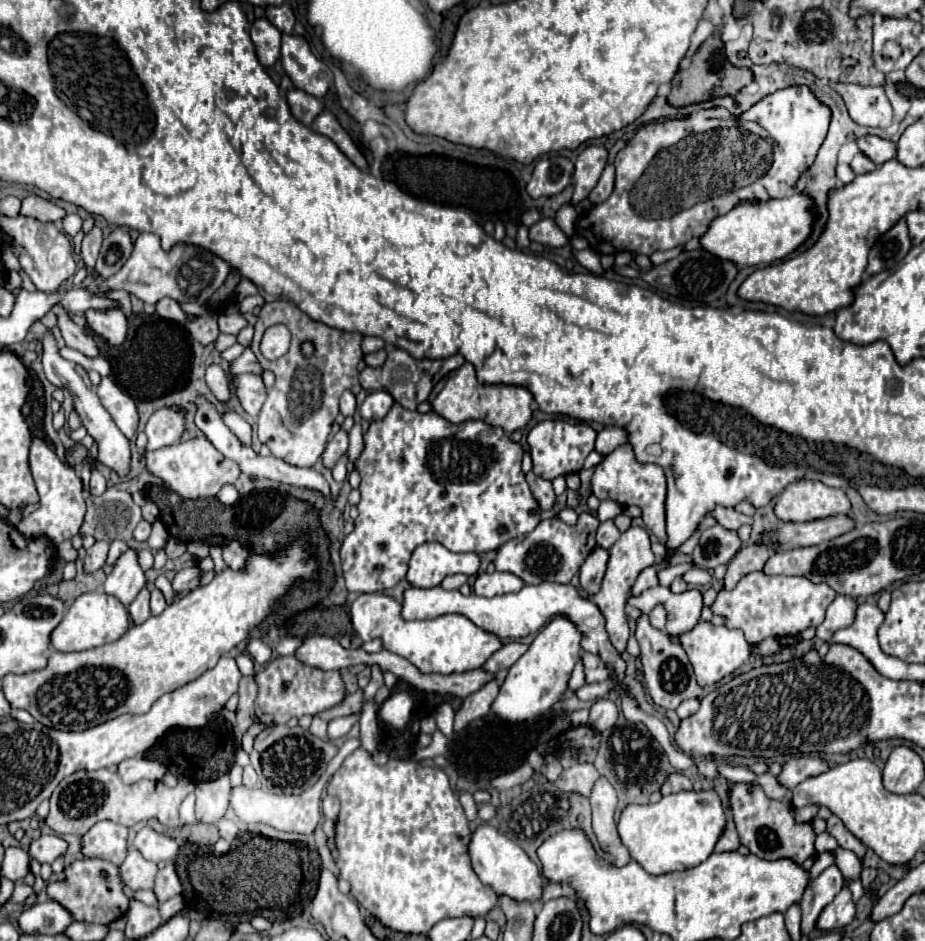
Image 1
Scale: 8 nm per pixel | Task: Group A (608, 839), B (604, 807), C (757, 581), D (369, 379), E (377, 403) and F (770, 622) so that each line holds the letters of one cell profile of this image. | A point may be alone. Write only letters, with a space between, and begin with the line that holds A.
A B
C F
D
E

